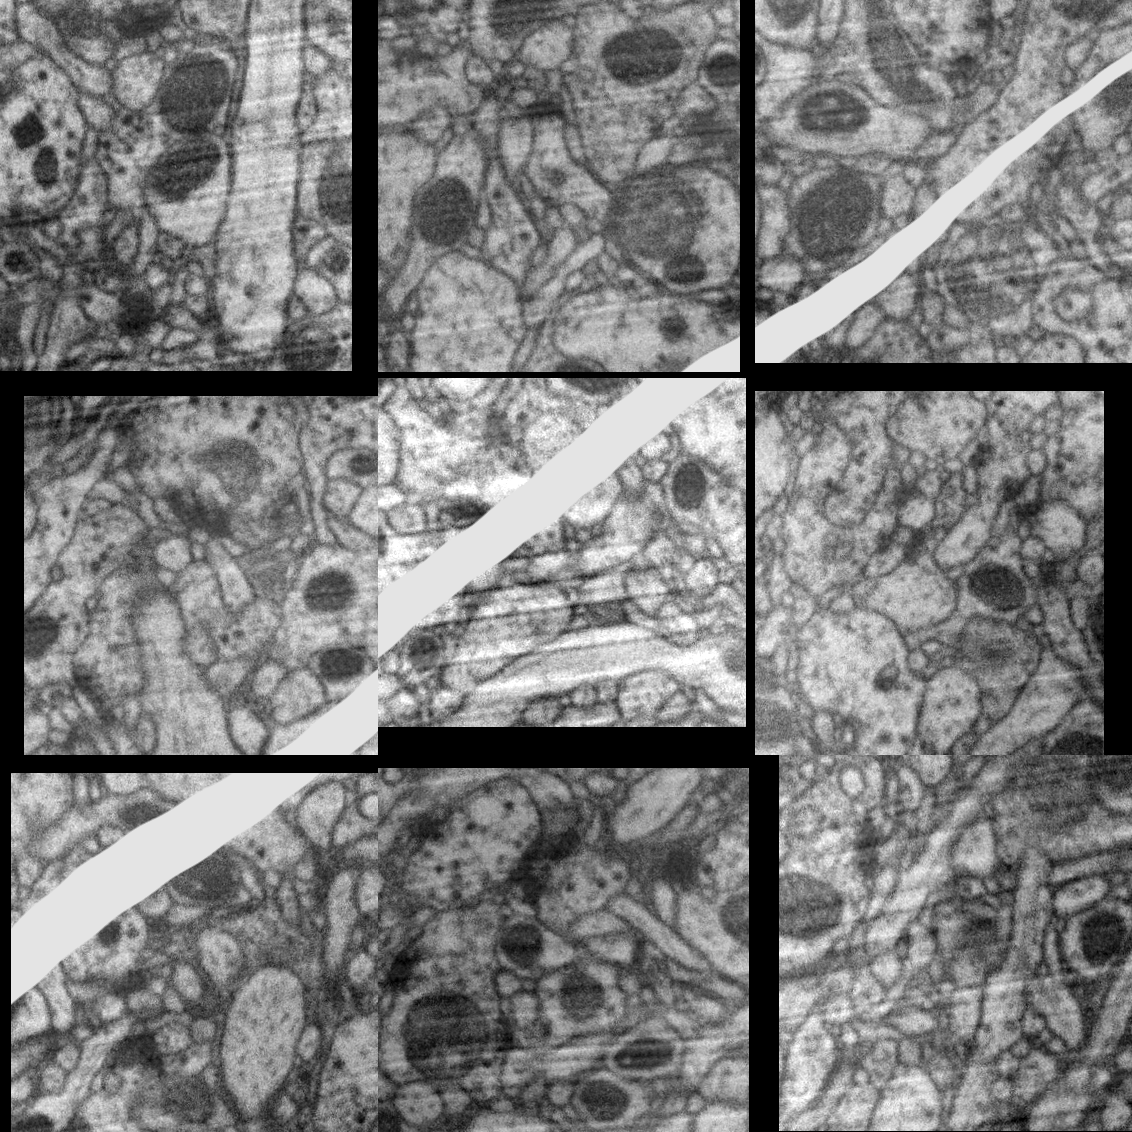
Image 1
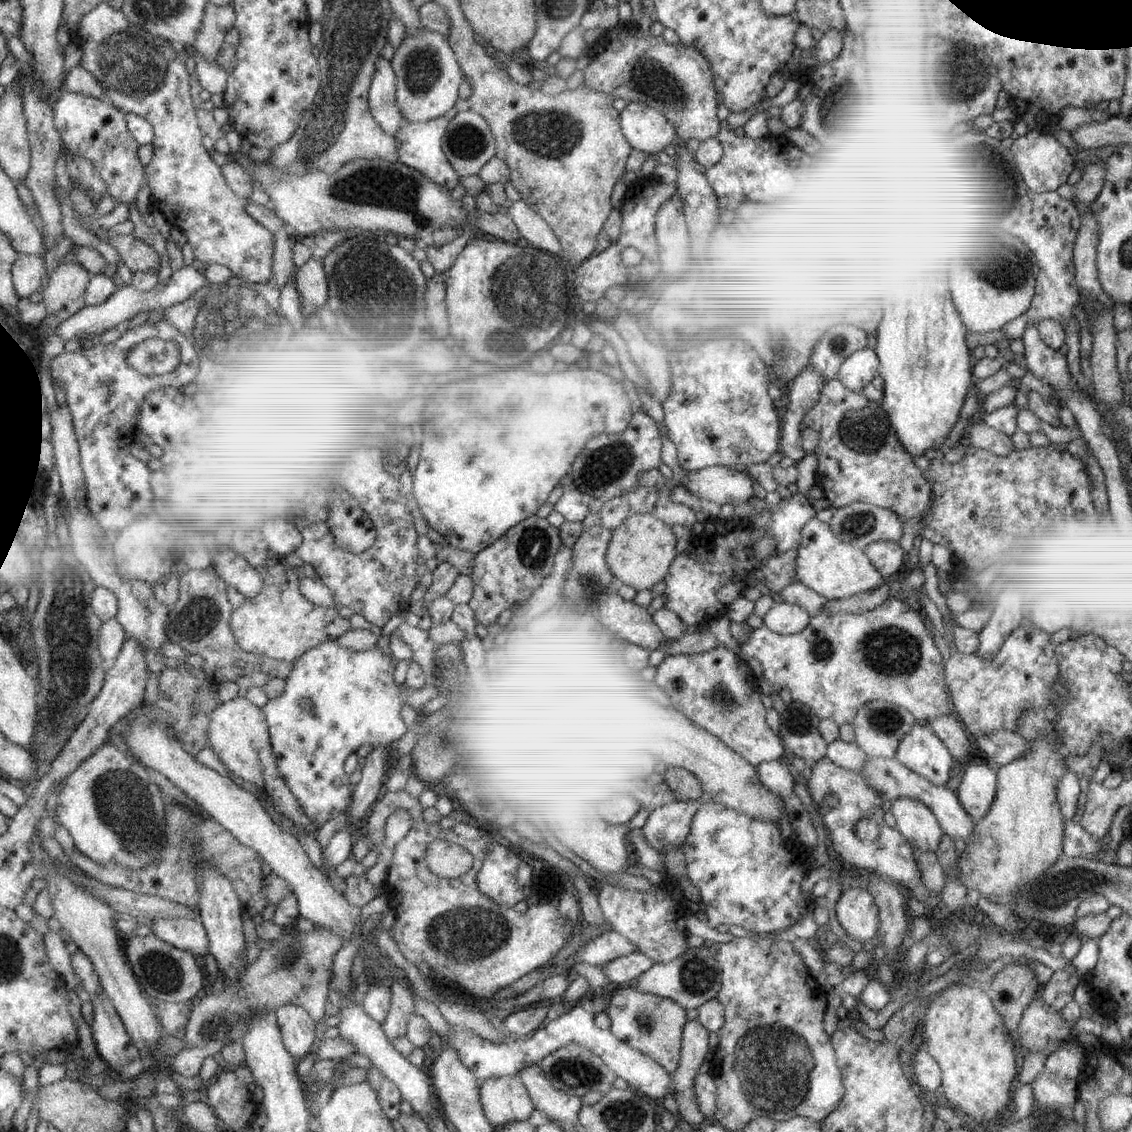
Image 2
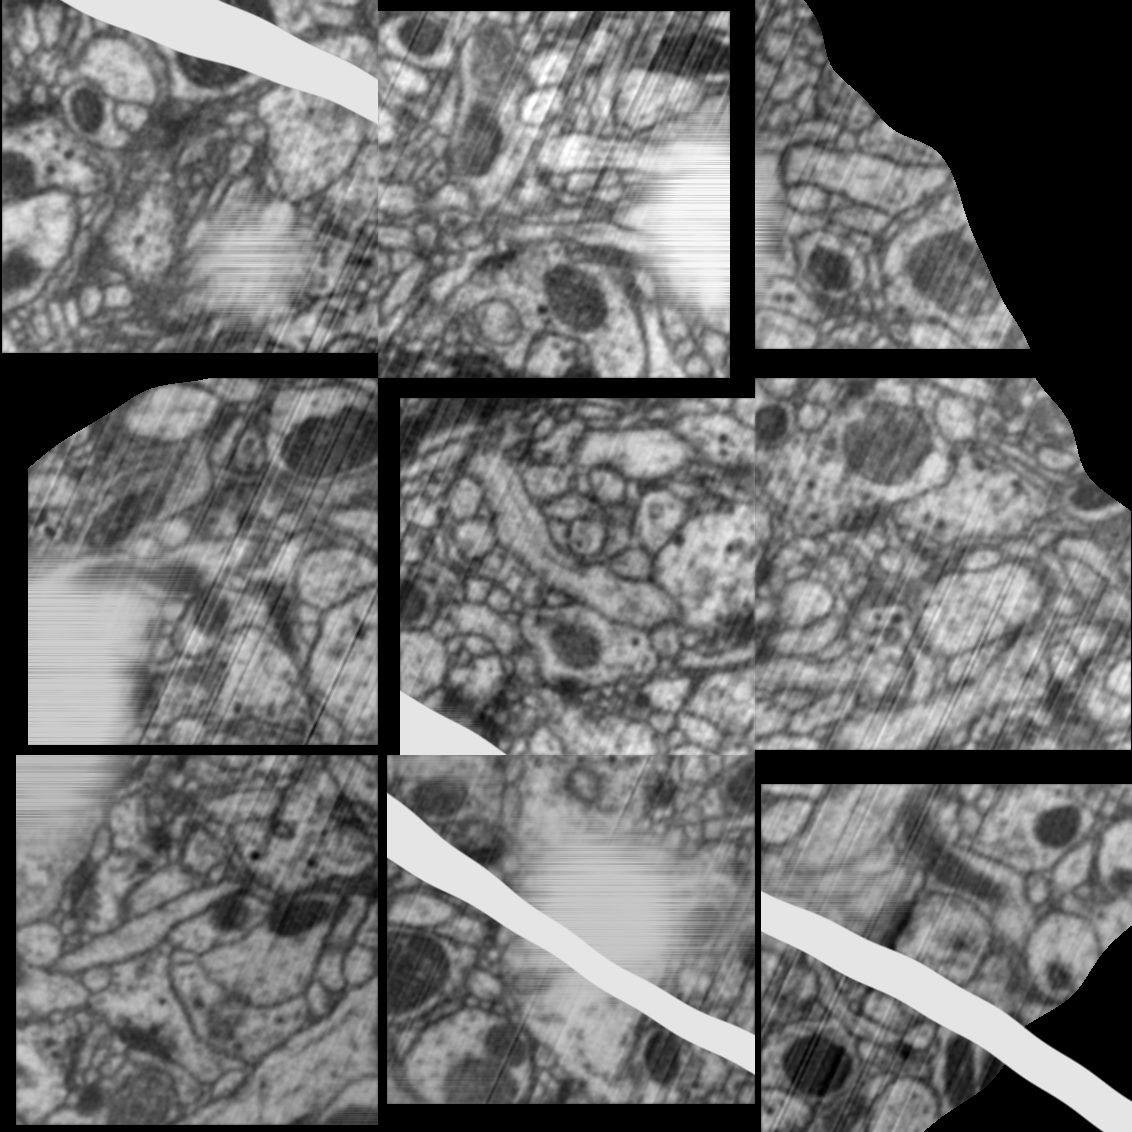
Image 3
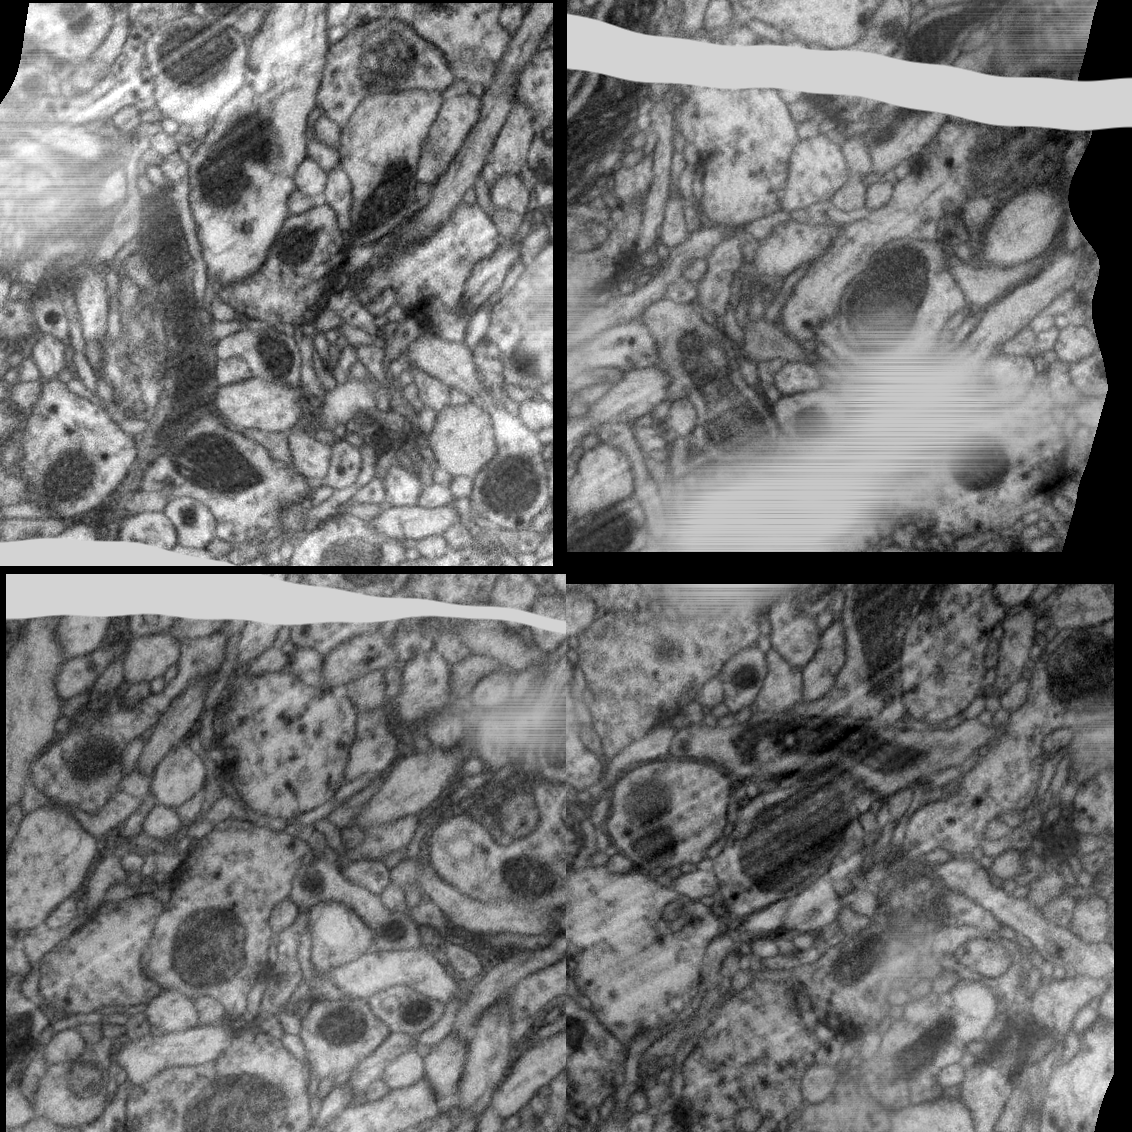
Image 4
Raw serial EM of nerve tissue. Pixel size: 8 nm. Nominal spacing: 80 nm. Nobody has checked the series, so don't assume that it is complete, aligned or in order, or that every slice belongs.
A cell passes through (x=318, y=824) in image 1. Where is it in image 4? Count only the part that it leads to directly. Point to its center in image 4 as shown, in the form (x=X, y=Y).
(x=146, y=659)

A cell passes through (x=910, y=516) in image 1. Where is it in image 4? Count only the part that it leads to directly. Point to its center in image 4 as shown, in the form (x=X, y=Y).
(x=819, y=1081)

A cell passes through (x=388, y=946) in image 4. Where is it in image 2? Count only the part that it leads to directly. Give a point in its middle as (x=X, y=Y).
(x=694, y=977)

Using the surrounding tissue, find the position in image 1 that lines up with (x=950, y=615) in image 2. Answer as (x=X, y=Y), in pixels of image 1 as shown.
(x=275, y=555)

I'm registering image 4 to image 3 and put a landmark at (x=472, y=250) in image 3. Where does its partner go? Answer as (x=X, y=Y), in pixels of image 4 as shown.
(x=642, y=275)

